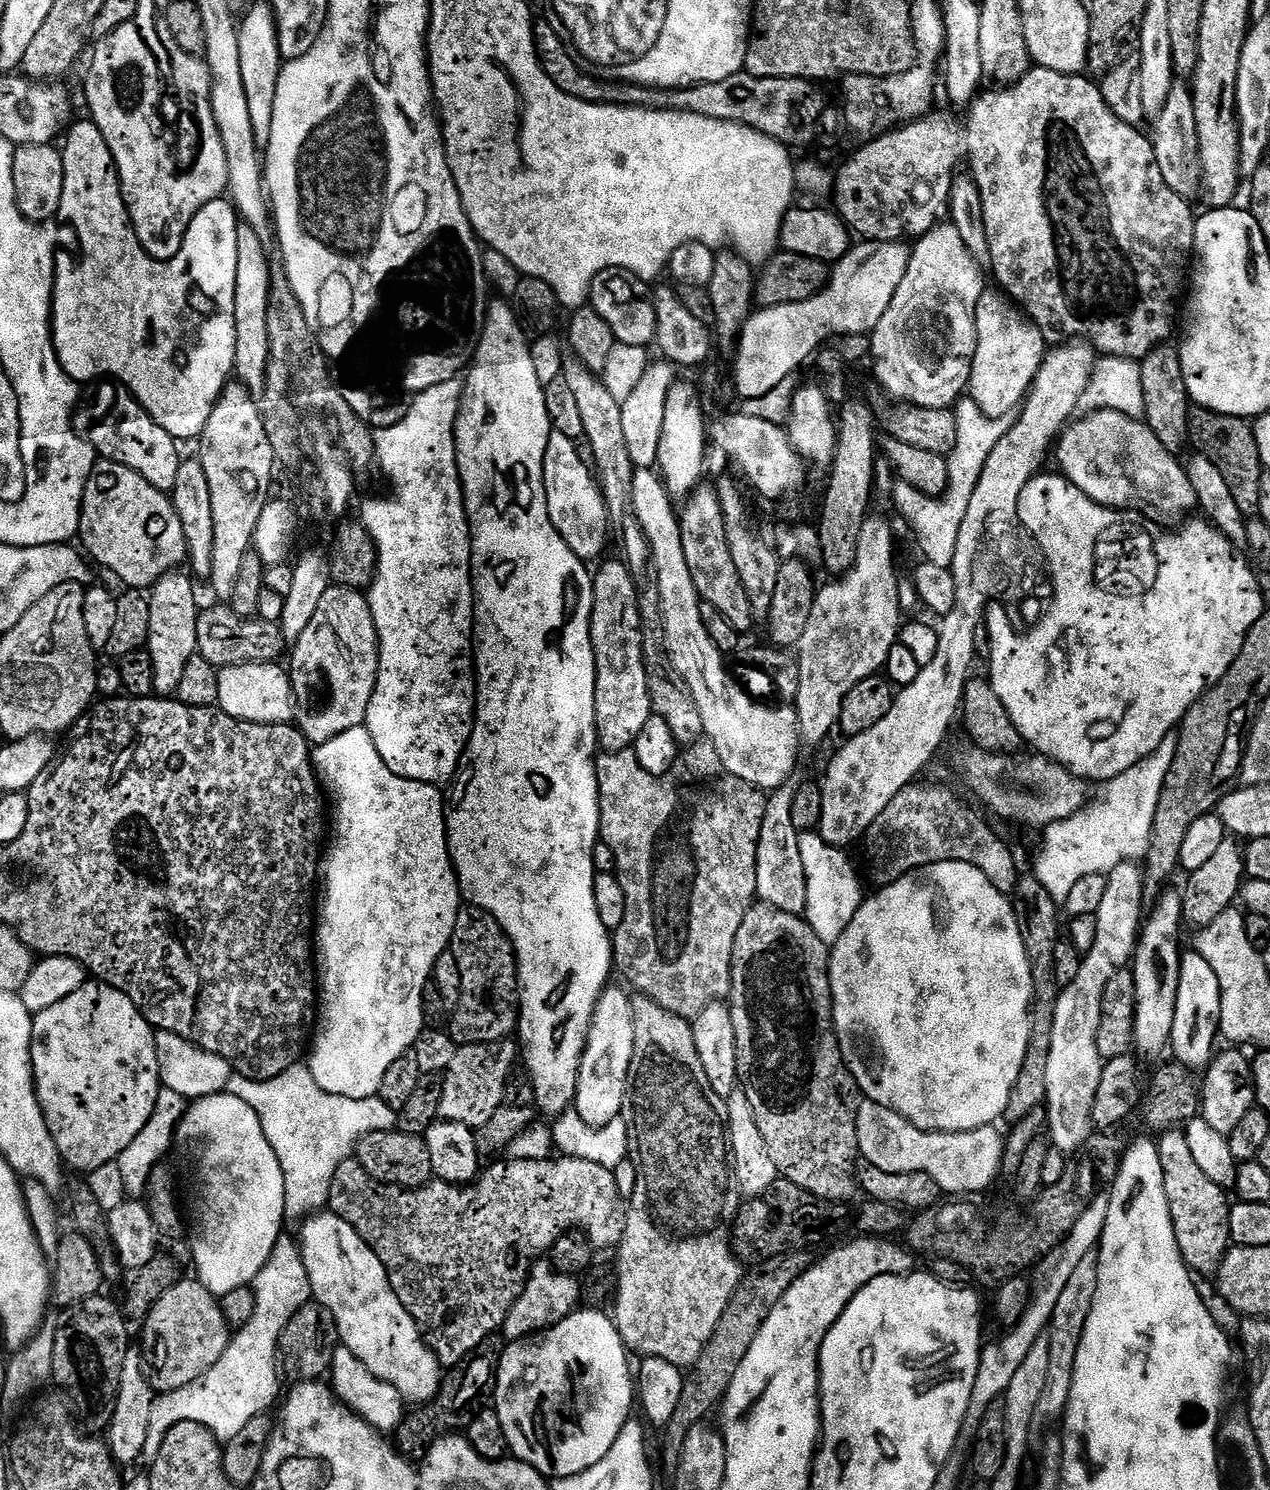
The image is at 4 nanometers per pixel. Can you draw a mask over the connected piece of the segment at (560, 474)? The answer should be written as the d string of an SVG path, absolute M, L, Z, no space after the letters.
M575 443L556 444L556 448L552 448L552 456L545 456L545 486L554 526L580 560L592 562L595 556L605 555L603 552L604 543L608 540L610 508L593 469L584 465L577 450Z

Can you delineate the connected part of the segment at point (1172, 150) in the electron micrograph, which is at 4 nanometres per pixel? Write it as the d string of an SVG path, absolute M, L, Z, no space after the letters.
M1176 78L1170 88L1162 111L1151 120L1151 142L1154 145L1157 165L1169 189L1187 200L1194 199L1196 188L1203 183L1202 164L1199 154L1199 140L1194 116L1194 104L1189 81Z

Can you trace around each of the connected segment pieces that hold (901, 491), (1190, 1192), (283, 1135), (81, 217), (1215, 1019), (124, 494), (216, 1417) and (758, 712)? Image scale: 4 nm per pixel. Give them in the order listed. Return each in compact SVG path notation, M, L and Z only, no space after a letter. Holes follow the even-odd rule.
M969 398L959 401L955 409L957 420L956 446L946 456L948 489L941 497L928 497L924 492L910 486L908 482L897 475L895 467L877 459L873 465L873 481L875 489L880 493L892 495L892 502L897 512L910 524L918 542L923 559L934 566L951 569L958 558L958 540L962 530L962 516L967 513L967 505L978 480L979 460L971 456L976 452L987 454L991 452L999 437L992 434L994 422L985 417L979 406Z
M1171 1130L1159 1137L1164 1189L1168 1199L1168 1209L1172 1215L1172 1225L1176 1231L1177 1244L1183 1261L1193 1269L1216 1266L1221 1247L1228 1244L1230 1204L1220 1197L1221 1189L1202 1172L1190 1154L1185 1133Z
M300 1062L269 1080L237 1079L234 1088L238 1095L257 1111L262 1130L281 1160L284 1171L284 1210L289 1217L308 1218L319 1213L323 1209L320 1207L329 1203L332 1179L337 1166L353 1155L356 1145L365 1136L372 1132L395 1129L398 1124L397 1113L387 1102L381 1100L379 1095L371 1096L368 1100L345 1100L343 1096L332 1096L326 1090L322 1090L318 1082L314 1082L312 1071Z
M92 122L76 125L68 134L65 144L62 144L61 152L64 162L64 182L62 186L62 196L59 210L56 212L54 220L59 226L66 226L74 232L76 238L76 250L73 252L57 251L54 271L58 274L55 318L52 326L53 346L56 348L57 358L59 358L62 370L70 379L79 382L98 378L111 378L124 385L131 392L137 402L152 416L154 422L158 424L166 433L170 434L177 442L183 440L195 441L206 428L206 422L214 414L216 403L224 394L224 389L229 383L236 366L236 340L235 340L235 270L238 268L238 234L237 226L240 223L234 204L226 198L211 200L204 208L192 216L188 224L181 249L174 259L160 260L153 248L148 248L140 243L139 237L135 234L130 218L130 212L123 200L121 184L117 174L114 158L102 136L99 128ZM116 280L140 280L140 284L119 284Z
M1195 950L1185 951L1169 1045L1173 1059L1197 1074L1207 1071L1216 1054L1214 1044L1220 1034L1222 991L1216 972L1203 956Z
M116 466L112 469L113 472L104 472L88 481L81 508L80 532L105 573L115 575L121 585L144 590L161 579L160 564L168 564L185 555L184 527L173 508L173 501L159 487L144 480L132 468ZM152 516L164 523L156 544L148 529Z
M281 1233L271 1252L270 1261L250 1285L254 1292L254 1308L246 1324L229 1339L218 1362L201 1380L195 1380L177 1392L161 1393L155 1397L148 1432L160 1432L165 1437L175 1424L203 1426L209 1430L222 1429L225 1441L242 1434L246 1424L255 1416L263 1416L280 1392L278 1371L279 1345L285 1328L298 1310L307 1307L312 1297L310 1280L303 1264L301 1249L295 1237Z
M654 472L635 473L632 507L652 551L650 568L656 571L656 584L664 603L660 608L660 624L664 627L664 648L672 663L671 671L690 688L701 715L703 735L720 755L726 772L740 776L765 792L772 792L791 776L798 764L802 751L799 717L791 705L779 705L775 712L771 705L750 698L738 680L736 685L735 678L724 669L724 656L704 625L704 616L700 613L702 601L683 553L682 516L678 504L676 508L668 497L668 484Z

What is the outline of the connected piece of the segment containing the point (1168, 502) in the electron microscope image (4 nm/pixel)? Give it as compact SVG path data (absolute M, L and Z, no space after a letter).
M1099 410L1086 416L1088 417L1085 420L1063 429L1058 444L1070 444L1070 448L1063 452L1057 447L1054 452L1055 459L1060 462L1059 471L1070 483L1076 484L1086 495L1103 502L1106 507L1120 511L1137 511L1146 516L1148 514L1152 519L1166 524L1172 523L1174 516L1184 516L1199 507L1197 492L1185 465L1180 464L1181 459L1177 455L1164 448L1154 432L1120 412Z

